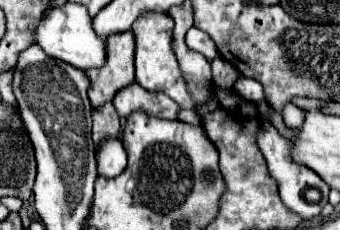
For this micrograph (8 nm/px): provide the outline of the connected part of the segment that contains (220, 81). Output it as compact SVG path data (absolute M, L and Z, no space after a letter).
M217 57L211 61L211 69L213 69L213 85L215 87L223 87L223 89L231 89L233 83L237 81L237 71L235 67L231 67L231 63L227 63L225 59Z

